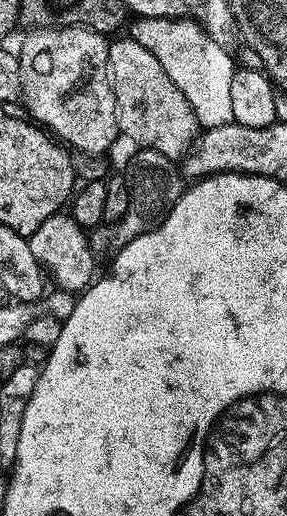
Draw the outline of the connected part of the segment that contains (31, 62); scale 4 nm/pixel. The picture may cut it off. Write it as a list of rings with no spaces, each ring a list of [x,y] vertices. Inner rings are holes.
[[[82,26],[36,28],[26,34],[17,55],[30,119],[76,153],[99,156],[109,151],[121,133],[107,70],[108,37]]]

